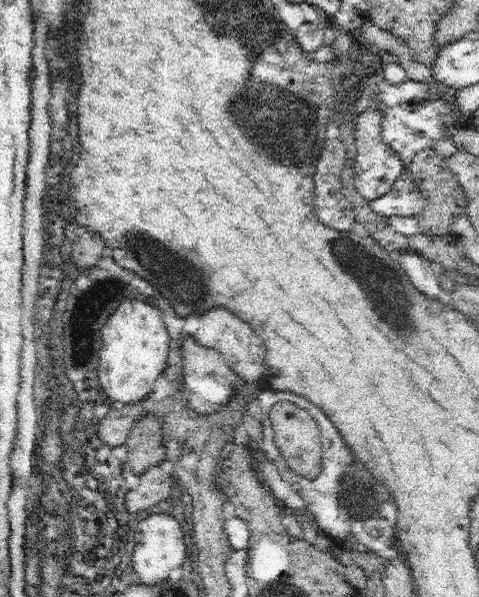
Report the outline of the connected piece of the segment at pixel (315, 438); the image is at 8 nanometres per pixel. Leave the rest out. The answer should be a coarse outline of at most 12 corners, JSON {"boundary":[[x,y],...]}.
{"boundary":[[270,408],[288,467],[314,479],[323,466],[321,429],[307,409]]}

